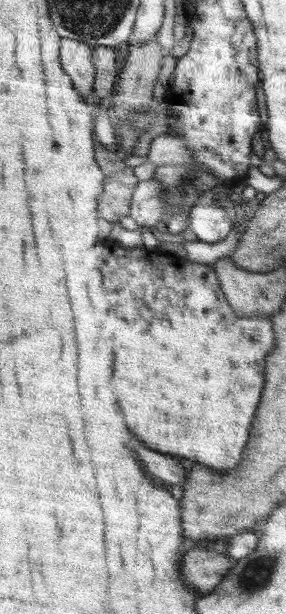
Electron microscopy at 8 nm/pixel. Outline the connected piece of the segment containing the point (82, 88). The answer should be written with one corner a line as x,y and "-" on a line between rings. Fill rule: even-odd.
63,38
60,43
60,65
71,77
74,89
84,96
94,94
92,47
88,44

